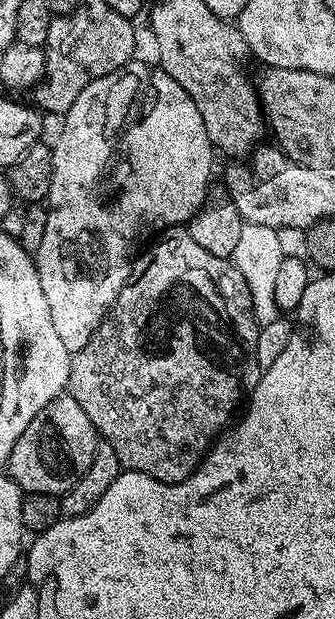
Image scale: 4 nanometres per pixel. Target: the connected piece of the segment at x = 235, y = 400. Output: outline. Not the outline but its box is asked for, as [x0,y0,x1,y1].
[67,224,263,485]

